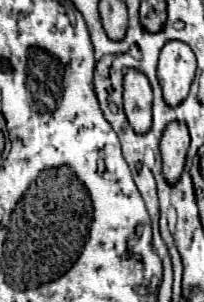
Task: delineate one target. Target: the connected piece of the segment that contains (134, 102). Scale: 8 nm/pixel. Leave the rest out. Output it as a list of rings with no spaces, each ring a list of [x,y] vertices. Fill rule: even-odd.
[[[128,68],[124,74],[124,110],[128,124],[144,134],[152,122],[152,88],[140,70]]]

